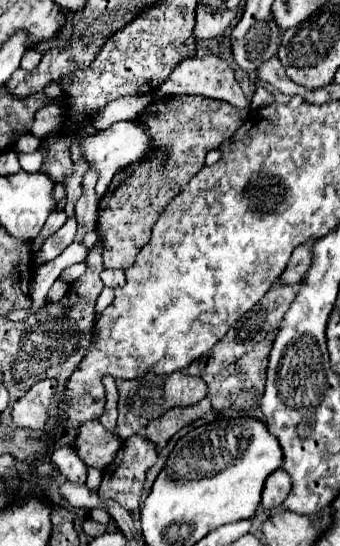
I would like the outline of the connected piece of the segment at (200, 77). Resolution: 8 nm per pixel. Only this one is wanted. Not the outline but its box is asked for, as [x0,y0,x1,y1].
[160,55,250,109]

